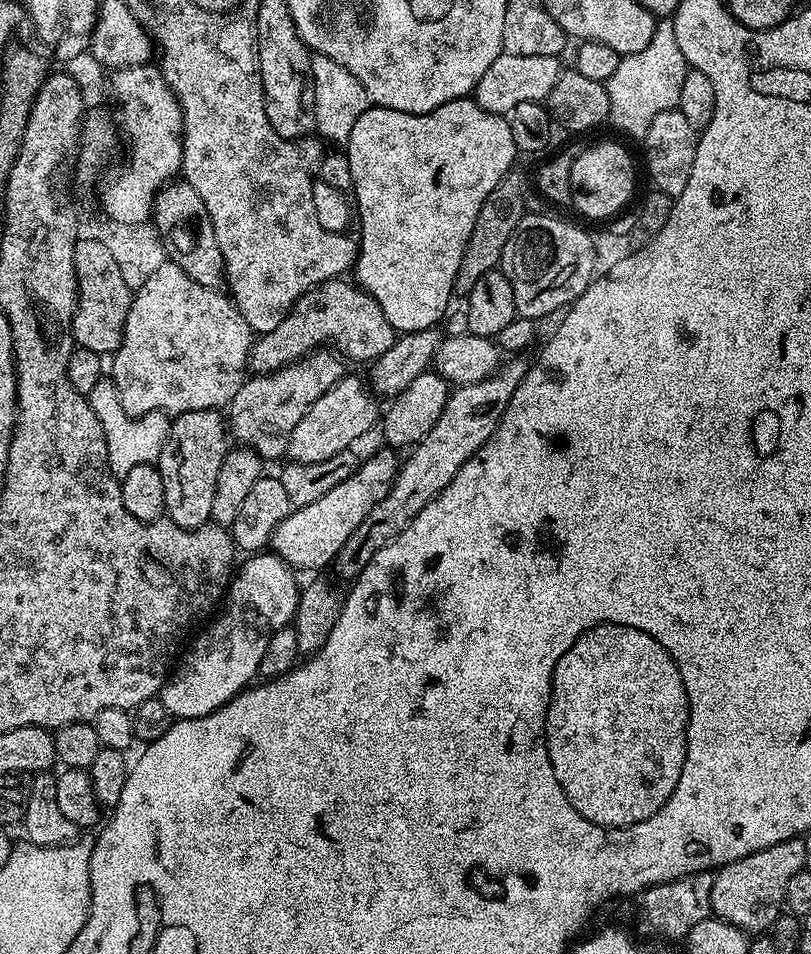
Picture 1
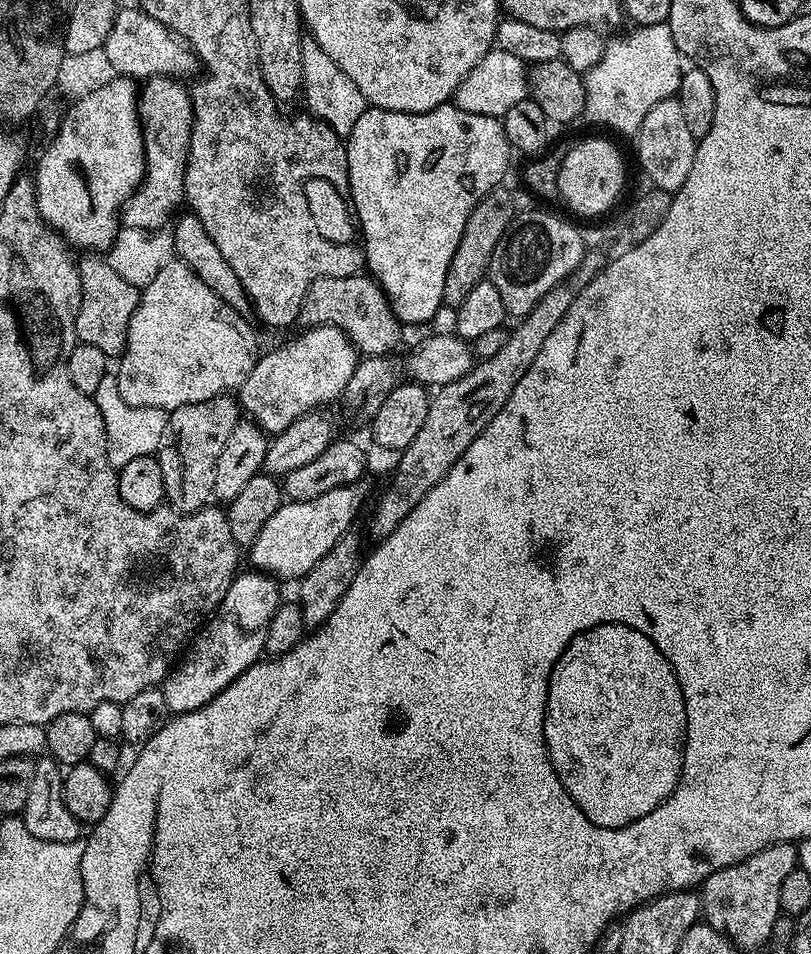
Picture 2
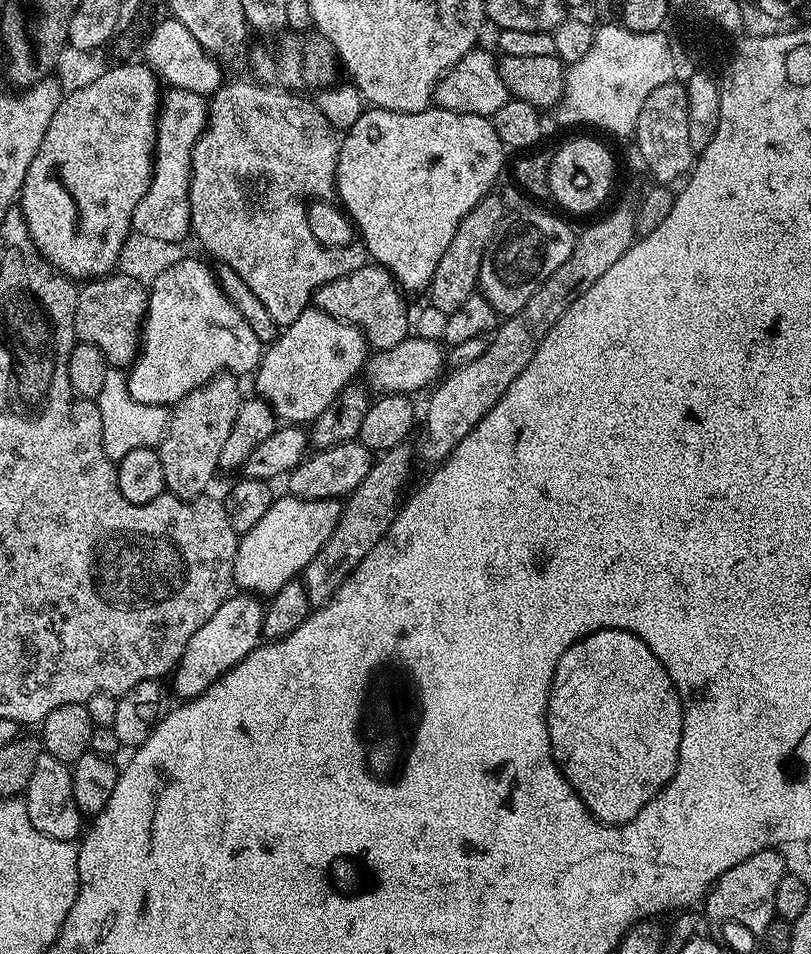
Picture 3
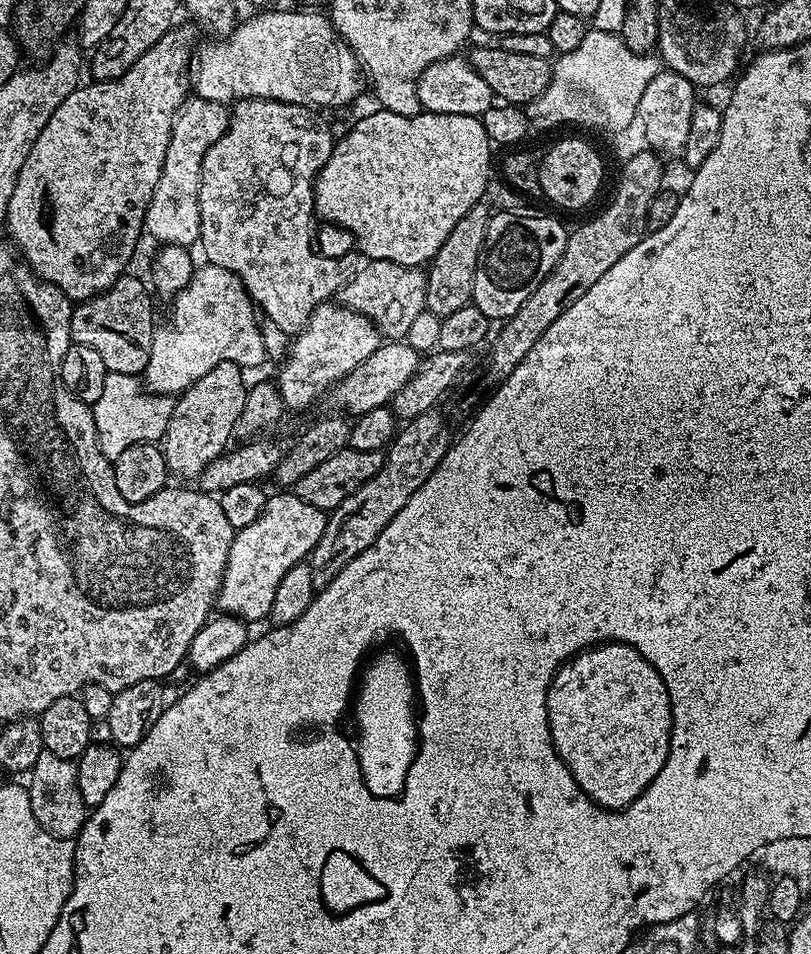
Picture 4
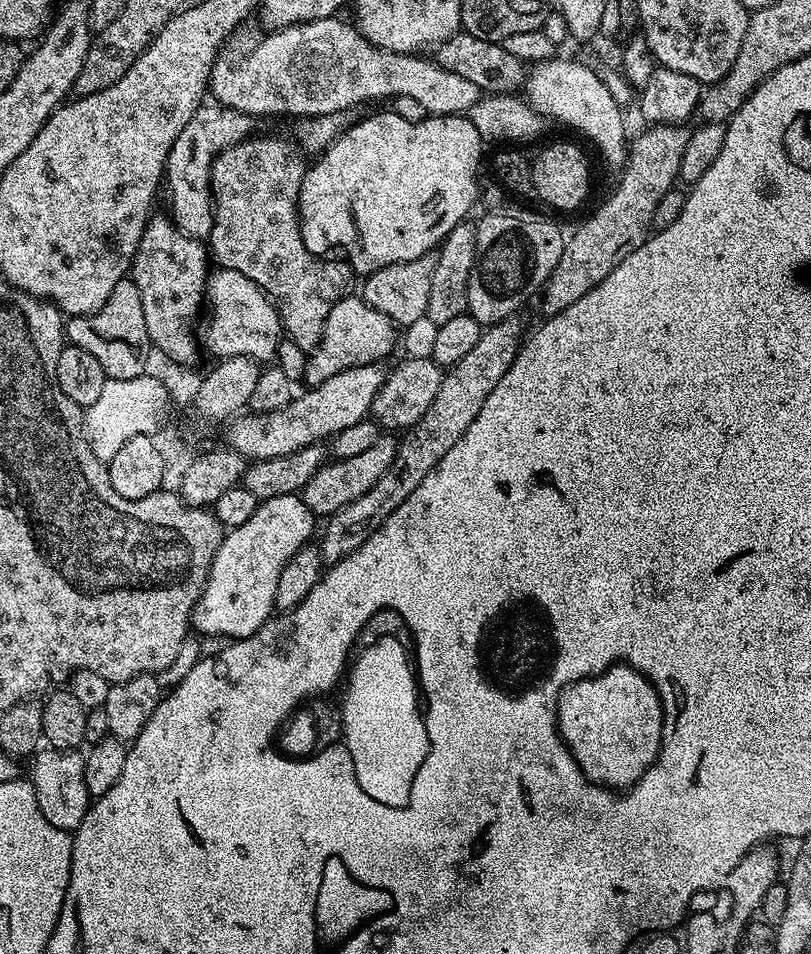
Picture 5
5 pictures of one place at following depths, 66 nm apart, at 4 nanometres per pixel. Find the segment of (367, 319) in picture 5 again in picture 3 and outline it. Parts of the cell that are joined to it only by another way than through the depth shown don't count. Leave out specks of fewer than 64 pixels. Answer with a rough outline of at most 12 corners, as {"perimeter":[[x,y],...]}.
{"perimeter":[[309,306],[263,349],[255,395],[318,418],[370,355],[363,332]]}

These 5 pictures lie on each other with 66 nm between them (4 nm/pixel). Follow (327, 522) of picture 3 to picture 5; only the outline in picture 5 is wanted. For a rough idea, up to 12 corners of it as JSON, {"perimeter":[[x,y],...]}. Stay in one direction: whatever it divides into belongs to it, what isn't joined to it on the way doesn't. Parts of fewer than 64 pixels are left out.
{"perimeter":[[299,495],[225,531],[191,627],[241,640],[274,615],[313,539]]}

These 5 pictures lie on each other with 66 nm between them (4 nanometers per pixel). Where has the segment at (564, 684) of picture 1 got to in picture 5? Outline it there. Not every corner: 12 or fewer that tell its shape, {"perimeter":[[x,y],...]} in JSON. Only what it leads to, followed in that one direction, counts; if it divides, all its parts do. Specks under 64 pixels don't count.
{"perimeter":[[616,663],[561,689],[585,776],[633,786],[660,755],[648,677]]}

